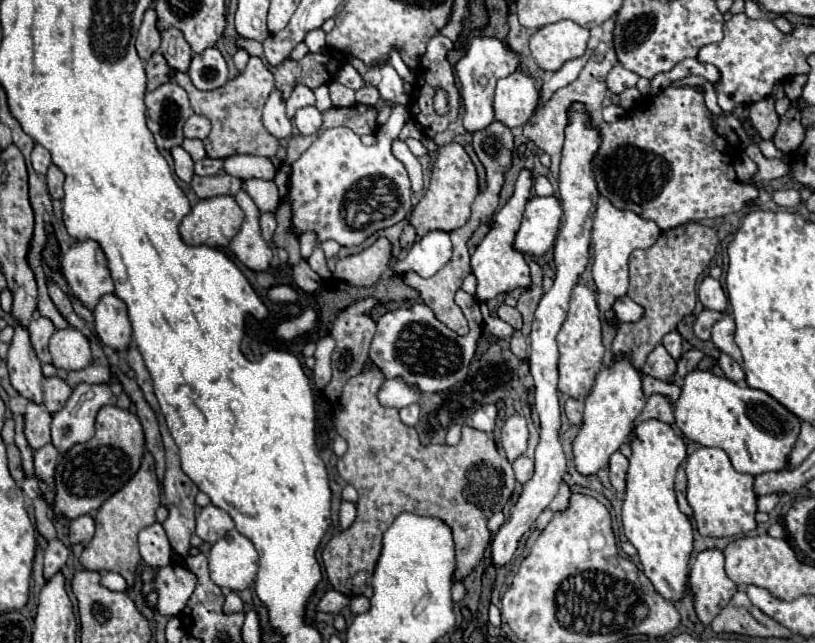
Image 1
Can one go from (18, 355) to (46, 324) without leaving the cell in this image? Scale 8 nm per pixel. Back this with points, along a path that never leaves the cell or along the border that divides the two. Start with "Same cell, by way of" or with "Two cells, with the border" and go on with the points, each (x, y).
Two cells, with the border (27, 327), (29, 331), (29, 338), (33, 345), (33, 350), (36, 351), (37, 358), (40, 359), (40, 361), (43, 362), (43, 364)

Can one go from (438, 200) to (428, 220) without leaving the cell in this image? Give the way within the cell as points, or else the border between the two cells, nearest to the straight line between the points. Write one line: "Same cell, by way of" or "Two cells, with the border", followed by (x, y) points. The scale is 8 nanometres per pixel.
Same cell, by way of (434, 210)

